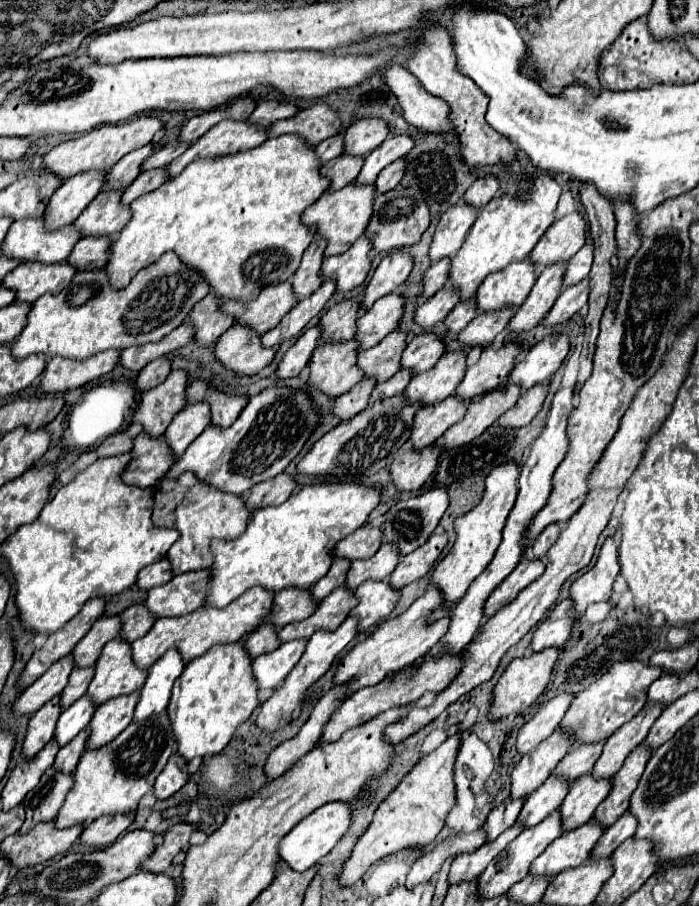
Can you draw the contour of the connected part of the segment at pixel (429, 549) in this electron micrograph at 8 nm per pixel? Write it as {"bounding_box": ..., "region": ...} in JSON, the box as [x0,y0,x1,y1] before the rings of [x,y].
{"bounding_box":[391,532,449,588],"region":[[[433,532],[431,538],[419,546],[419,550],[403,556],[397,564],[397,568],[391,574],[391,586],[393,588],[403,588],[415,580],[419,580],[421,576],[425,576],[433,564],[437,562],[437,558],[441,556],[443,548],[449,544],[449,538],[445,532]]]}

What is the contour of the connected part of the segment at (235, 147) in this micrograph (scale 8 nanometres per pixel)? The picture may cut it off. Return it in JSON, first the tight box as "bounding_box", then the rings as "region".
{"bounding_box":[167,120,267,178],"region":[[[223,120],[213,126],[207,134],[203,134],[187,152],[175,158],[167,172],[175,178],[187,164],[203,156],[227,156],[237,154],[249,148],[255,148],[267,140],[267,128],[263,126],[249,126],[247,120]]]}

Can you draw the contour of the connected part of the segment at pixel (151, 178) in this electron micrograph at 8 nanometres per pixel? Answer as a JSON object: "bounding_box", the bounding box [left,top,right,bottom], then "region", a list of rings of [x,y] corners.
{"bounding_box":[123,168,169,204],"region":[[[155,168],[155,170],[145,170],[143,174],[139,174],[139,178],[125,190],[123,194],[123,202],[131,204],[135,198],[143,196],[145,192],[151,192],[155,188],[159,188],[161,184],[165,184],[169,180],[165,168]]]}

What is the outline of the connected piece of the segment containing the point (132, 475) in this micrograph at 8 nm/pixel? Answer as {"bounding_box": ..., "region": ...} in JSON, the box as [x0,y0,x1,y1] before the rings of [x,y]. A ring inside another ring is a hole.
{"bounding_box":[123,432,179,488],"region":[[[141,432],[135,438],[135,446],[131,452],[135,460],[127,466],[123,480],[127,484],[141,486],[141,488],[155,486],[163,478],[163,474],[171,470],[173,462],[179,460],[175,458],[175,454],[171,454],[171,448],[167,446],[165,436],[151,438],[147,436],[147,432]]]}

